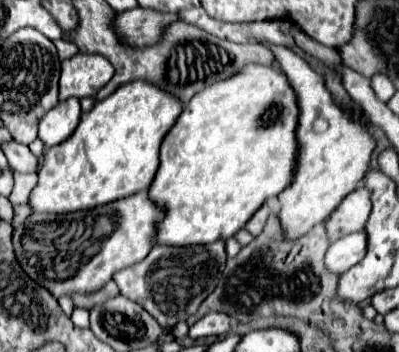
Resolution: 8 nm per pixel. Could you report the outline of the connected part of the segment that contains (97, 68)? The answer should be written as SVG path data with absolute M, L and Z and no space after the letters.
M76 54L62 62L60 100L66 98L96 98L98 90L110 82L114 66L98 54Z

